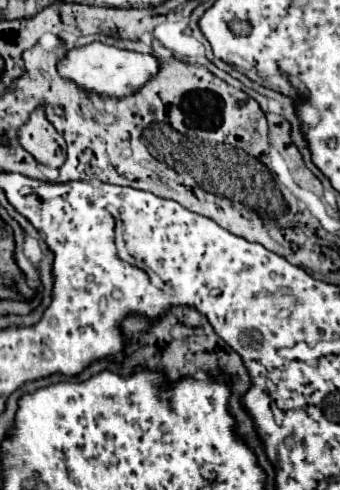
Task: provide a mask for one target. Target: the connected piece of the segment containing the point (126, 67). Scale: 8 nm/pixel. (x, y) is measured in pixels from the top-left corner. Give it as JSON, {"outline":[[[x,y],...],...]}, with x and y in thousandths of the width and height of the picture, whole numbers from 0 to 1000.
{"outline":[[[271,86],[259,94],[206,102],[194,118],[171,131],[171,147],[182,159],[218,163],[224,171],[235,171],[241,180],[265,188],[359,200],[359,196],[400,188],[465,147],[465,122],[447,110],[376,106],[376,102],[335,98],[335,94],[312,94],[300,86]]]}

